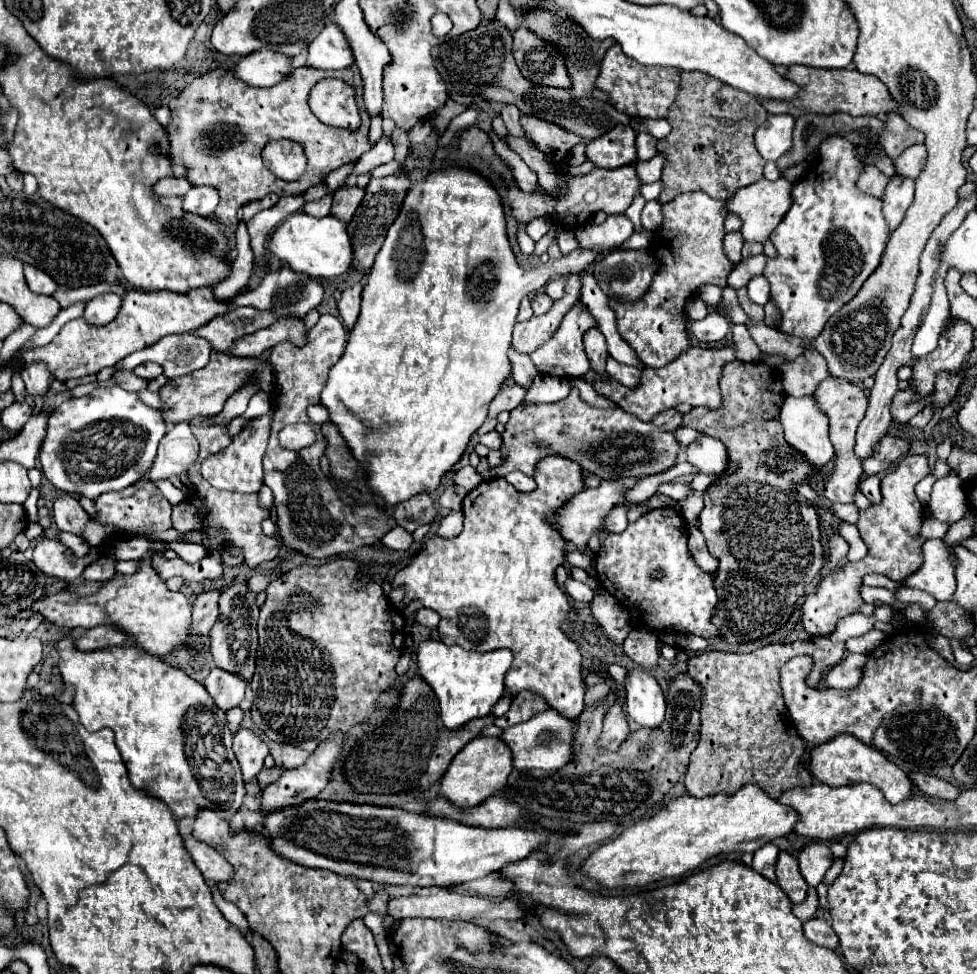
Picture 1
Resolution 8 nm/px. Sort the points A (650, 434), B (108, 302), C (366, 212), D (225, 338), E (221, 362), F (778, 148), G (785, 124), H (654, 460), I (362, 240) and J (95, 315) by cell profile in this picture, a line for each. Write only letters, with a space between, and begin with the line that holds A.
A H
B J
C I
D
E
F G

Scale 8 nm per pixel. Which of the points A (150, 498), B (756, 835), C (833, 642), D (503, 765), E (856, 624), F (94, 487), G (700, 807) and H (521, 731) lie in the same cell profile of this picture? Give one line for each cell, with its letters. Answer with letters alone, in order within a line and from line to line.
A
B G
C E
D
F
H

